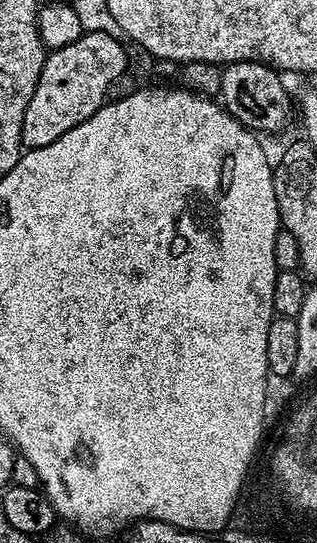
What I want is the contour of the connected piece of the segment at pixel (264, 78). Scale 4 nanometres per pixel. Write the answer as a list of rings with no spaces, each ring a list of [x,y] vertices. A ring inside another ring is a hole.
[[[231,62],[222,69],[222,82],[219,102],[223,109],[235,120],[242,122],[249,130],[258,135],[277,134],[289,122],[289,94],[281,83],[282,75],[263,62]]]

